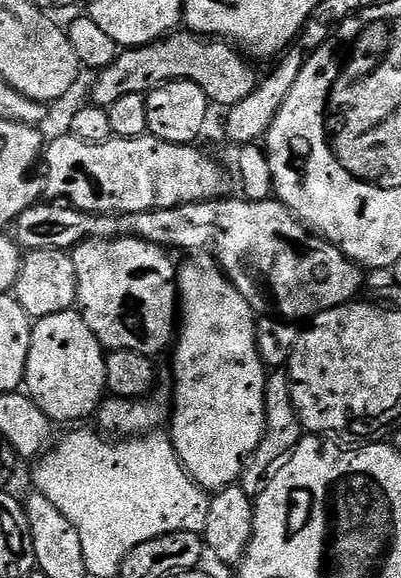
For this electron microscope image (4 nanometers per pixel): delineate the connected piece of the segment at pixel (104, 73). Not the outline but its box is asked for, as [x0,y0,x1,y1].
[90,30,257,109]

